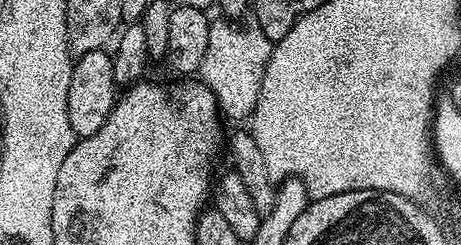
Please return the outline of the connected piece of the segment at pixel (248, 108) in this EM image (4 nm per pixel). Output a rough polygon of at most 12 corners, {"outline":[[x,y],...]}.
{"outline":[[212,21],[202,75],[228,118],[251,118],[273,42]]}

